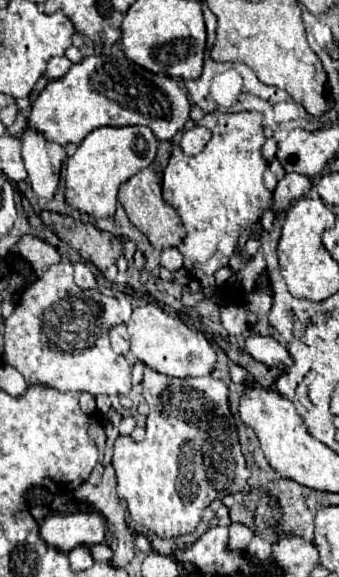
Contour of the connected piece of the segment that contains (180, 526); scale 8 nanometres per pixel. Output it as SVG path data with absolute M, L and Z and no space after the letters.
M144 366L144 378L142 378L142 396L146 400L146 404L150 406L150 414L146 416L146 436L142 442L132 442L130 436L120 436L116 438L114 442L114 460L110 460L110 466L114 468L114 474L116 474L116 492L118 492L118 498L126 502L128 506L128 514L132 518L132 522L136 522L138 526L142 526L144 530L156 534L158 538L174 538L174 536L180 536L180 534L190 534L198 528L198 524L202 522L202 512L216 500L216 498L224 498L228 494L236 494L240 492L244 486L246 486L246 480L250 476L250 470L244 462L244 456L240 452L240 442L238 442L238 434L236 434L236 424L234 424L234 418L230 414L230 408L228 408L228 384L216 376L204 376L204 378L170 378L170 376L164 376L160 372L154 372L150 368Z

